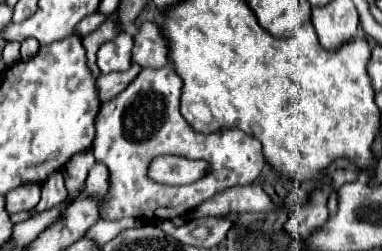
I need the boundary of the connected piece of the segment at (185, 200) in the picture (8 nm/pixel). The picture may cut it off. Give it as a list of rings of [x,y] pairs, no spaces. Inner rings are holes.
[[[170,64],[164,68],[144,68],[120,96],[102,104],[100,116],[96,116],[96,144],[92,144],[96,160],[104,162],[110,172],[110,188],[100,210],[102,220],[172,220],[192,212],[200,202],[228,186],[252,184],[266,166],[260,142],[236,128],[216,130],[212,134],[196,132],[180,114],[180,88],[182,80]],[[160,154],[206,160],[210,162],[212,172],[188,186],[156,184],[146,178],[146,168],[150,160]]]

